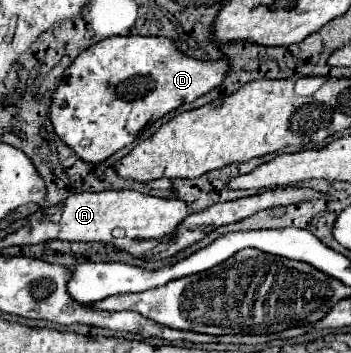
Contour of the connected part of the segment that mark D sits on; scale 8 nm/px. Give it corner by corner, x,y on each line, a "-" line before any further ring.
108,37
82,51
64,71
48,117
54,133
86,163
102,163
118,149
130,145
150,121
206,95
226,75
226,59
202,63
178,55
166,37

